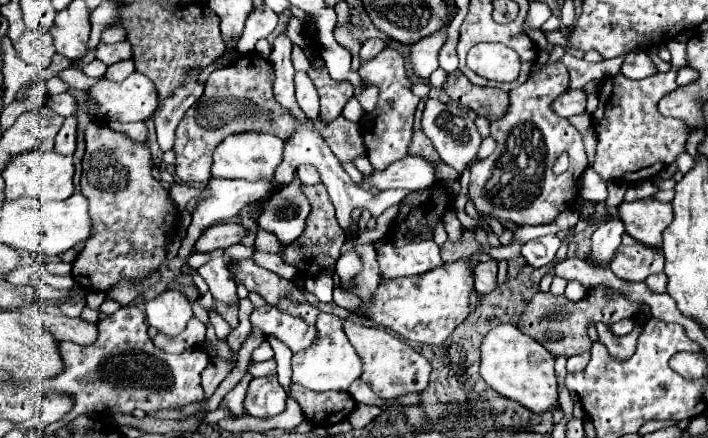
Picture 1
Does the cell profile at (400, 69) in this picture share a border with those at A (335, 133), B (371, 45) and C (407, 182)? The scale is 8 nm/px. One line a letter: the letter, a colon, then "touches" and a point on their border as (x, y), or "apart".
A: touches (362, 138)
B: touches (375, 55)
C: touches (391, 163)

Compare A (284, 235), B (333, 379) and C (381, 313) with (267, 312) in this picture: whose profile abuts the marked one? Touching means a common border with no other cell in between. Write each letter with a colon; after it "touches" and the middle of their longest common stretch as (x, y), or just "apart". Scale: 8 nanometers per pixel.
A: apart
B: touches (310, 344)
C: apart

